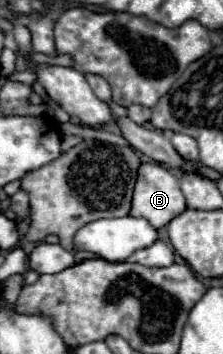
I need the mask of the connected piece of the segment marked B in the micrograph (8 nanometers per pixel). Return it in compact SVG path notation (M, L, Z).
M141 163L133 193L131 215L147 219L155 229L165 227L185 211L179 179L157 163Z

